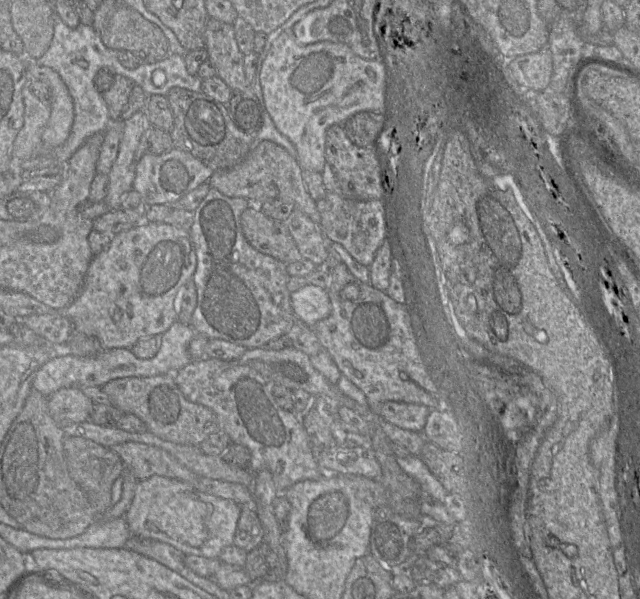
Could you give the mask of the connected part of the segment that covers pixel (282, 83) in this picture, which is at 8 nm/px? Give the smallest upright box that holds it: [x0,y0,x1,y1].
[258,29,389,172]

